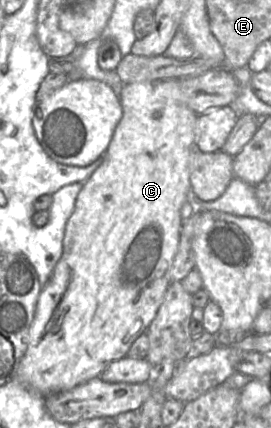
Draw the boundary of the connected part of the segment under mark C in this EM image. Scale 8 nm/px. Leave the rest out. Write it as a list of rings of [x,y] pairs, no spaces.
[[[179,79],[124,84],[119,93],[119,99],[123,110],[122,118],[114,130],[106,152],[101,157],[100,166],[83,183],[77,195],[74,210],[66,223],[63,253],[50,279],[42,287],[29,330],[28,348],[18,365],[17,378],[43,395],[67,391],[92,378],[99,377],[111,362],[126,357],[134,341],[146,332],[155,318],[171,283],[170,269],[178,249],[183,224],[181,207],[189,199],[191,192],[190,154],[195,147],[198,115],[185,104],[185,96]]]

